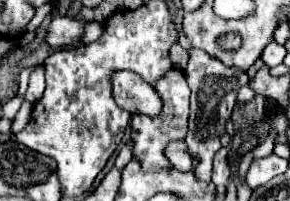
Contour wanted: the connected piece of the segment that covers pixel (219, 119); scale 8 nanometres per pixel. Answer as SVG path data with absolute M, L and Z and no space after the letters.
M190 49L186 79L188 79L188 87L192 91L192 97L190 97L192 113L190 113L190 125L188 125L188 135L186 135L185 141L188 143L190 155L198 159L196 177L200 181L208 183L210 175L212 175L212 157L222 147L220 137L226 133L224 123L232 115L238 89L242 85L246 85L250 79L246 75L246 71L236 71L236 67L224 67L224 63L210 57L202 49Z

